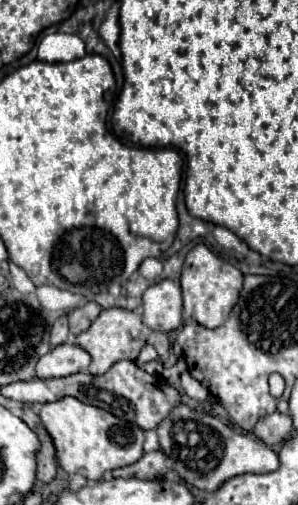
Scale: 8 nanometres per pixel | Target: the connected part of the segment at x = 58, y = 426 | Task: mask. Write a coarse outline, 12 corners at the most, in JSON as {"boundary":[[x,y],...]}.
{"boundary":[[72,396],[40,418],[68,474],[100,480],[144,454],[142,428]]}

